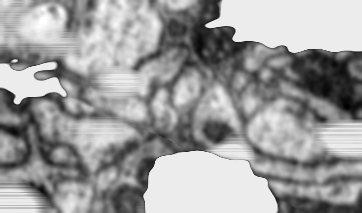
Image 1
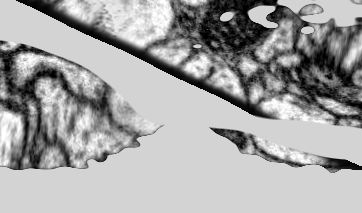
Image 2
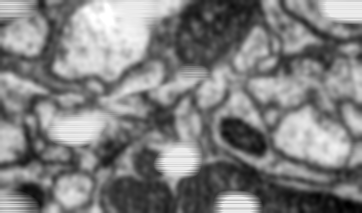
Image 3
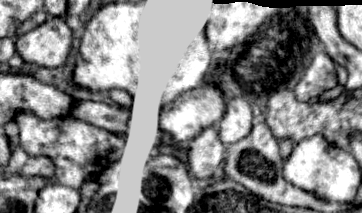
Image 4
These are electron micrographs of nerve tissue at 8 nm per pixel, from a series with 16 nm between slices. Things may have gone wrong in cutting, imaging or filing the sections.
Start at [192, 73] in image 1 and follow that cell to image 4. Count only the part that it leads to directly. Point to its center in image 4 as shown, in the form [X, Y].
[238, 124]

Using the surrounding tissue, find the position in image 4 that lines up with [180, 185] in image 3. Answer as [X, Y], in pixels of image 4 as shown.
[187, 210]

